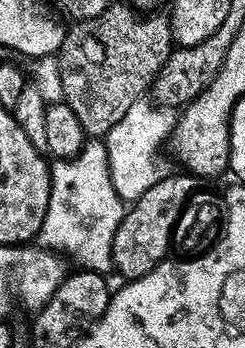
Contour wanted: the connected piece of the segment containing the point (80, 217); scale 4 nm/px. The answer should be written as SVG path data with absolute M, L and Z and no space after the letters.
M89 140L77 155L51 162L48 211L36 236L37 244L47 250L70 253L85 270L111 274L112 240L123 220L125 208L125 202L115 191L110 177L105 142Z

